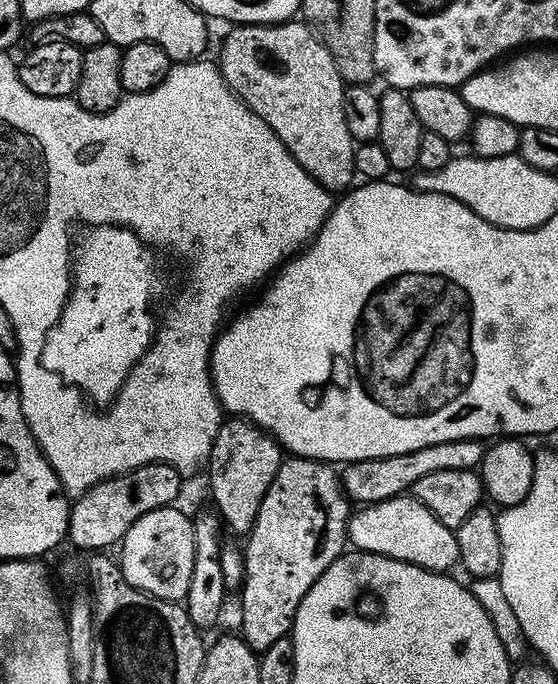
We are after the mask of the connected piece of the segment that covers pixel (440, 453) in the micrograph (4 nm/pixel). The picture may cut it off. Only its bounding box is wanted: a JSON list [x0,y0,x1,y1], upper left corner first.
[342,440,485,506]

